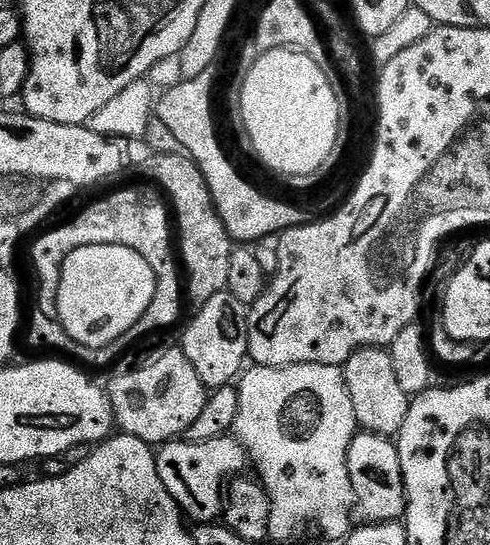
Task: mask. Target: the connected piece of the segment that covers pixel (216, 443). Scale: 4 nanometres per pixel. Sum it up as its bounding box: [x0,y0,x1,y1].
[155,435,248,524]

